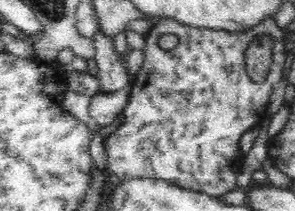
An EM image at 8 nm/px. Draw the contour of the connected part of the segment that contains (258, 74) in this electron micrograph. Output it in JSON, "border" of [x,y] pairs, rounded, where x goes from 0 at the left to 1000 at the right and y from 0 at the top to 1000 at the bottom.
{"border":[[[915,171],[861,190],[834,237],[831,318],[847,374],[885,393],[898,384],[925,284],[929,199]]]}

